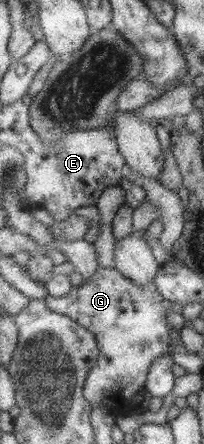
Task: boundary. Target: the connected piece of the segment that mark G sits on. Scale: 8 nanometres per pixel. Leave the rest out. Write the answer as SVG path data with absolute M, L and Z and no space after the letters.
M100 267L97 274L93 274L89 280L84 280L80 286L75 286L64 298L53 297L49 294L45 301L52 311L78 321L98 337L102 355L99 357L98 365L90 372L84 387L85 397L91 402L91 407L111 407L120 415L140 411L141 405L135 401L135 396L146 388L146 379L150 375L154 362L169 354L172 339L171 326L167 322L168 304L165 297L159 293L159 286L154 282L147 285L139 284L116 267Z

